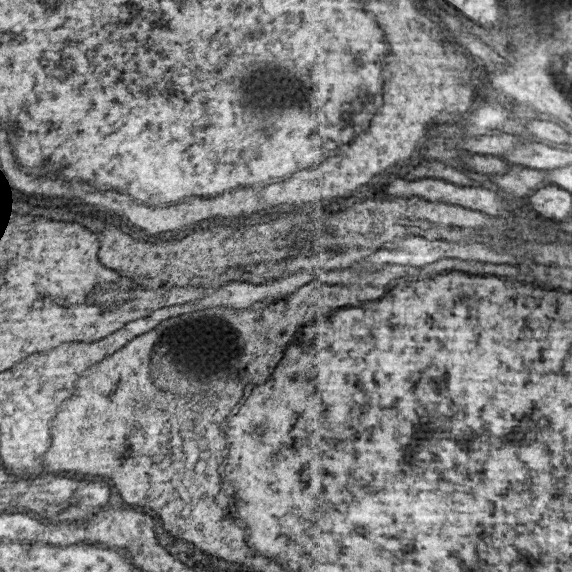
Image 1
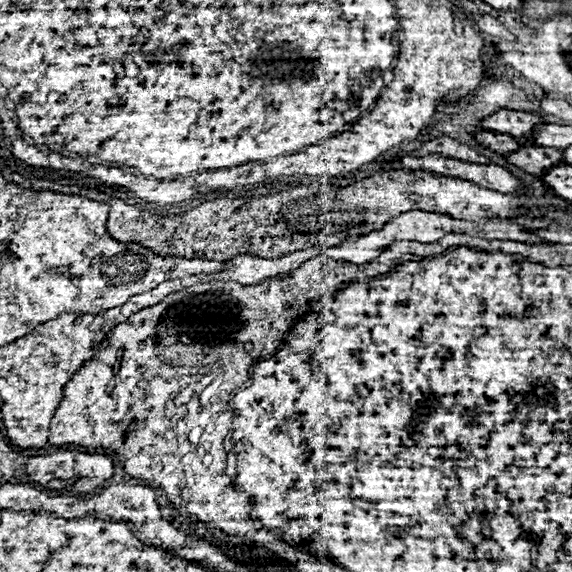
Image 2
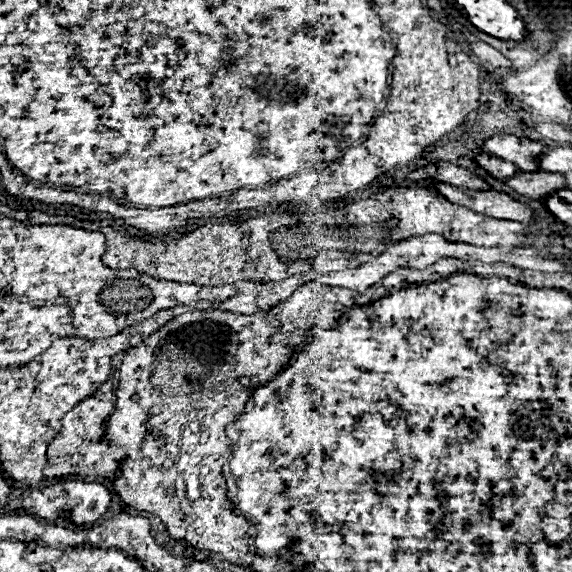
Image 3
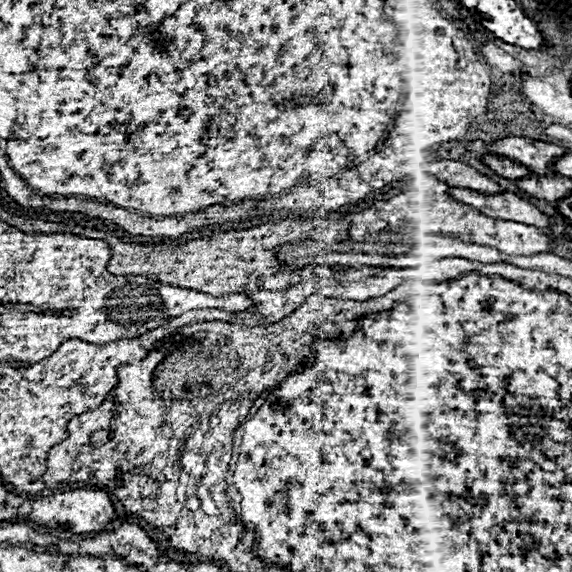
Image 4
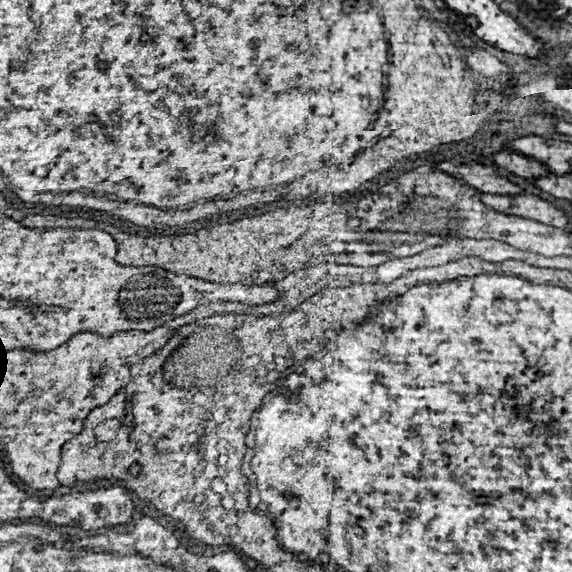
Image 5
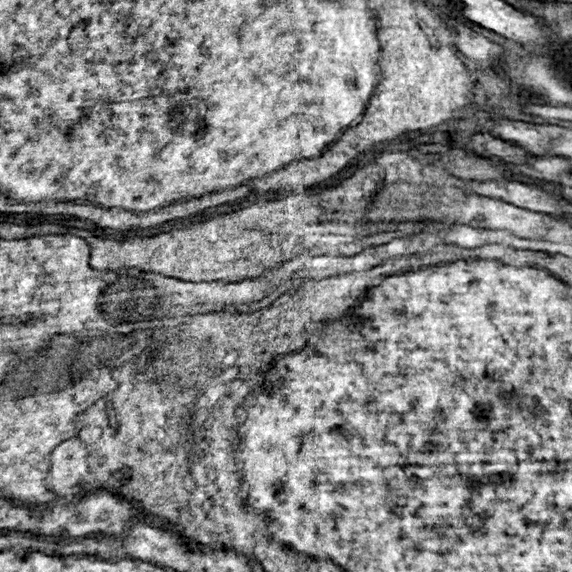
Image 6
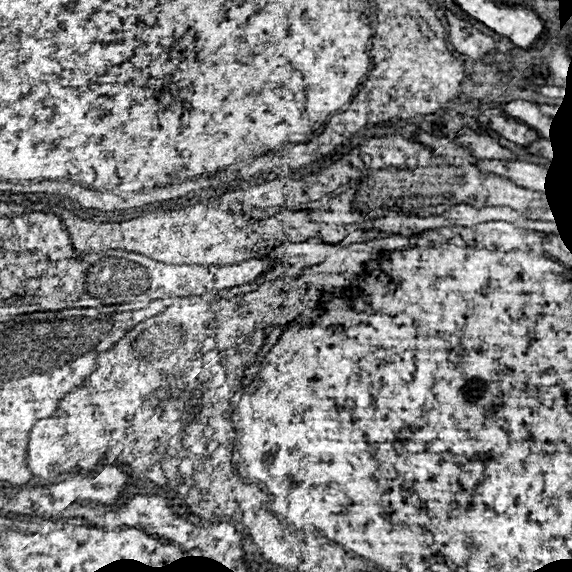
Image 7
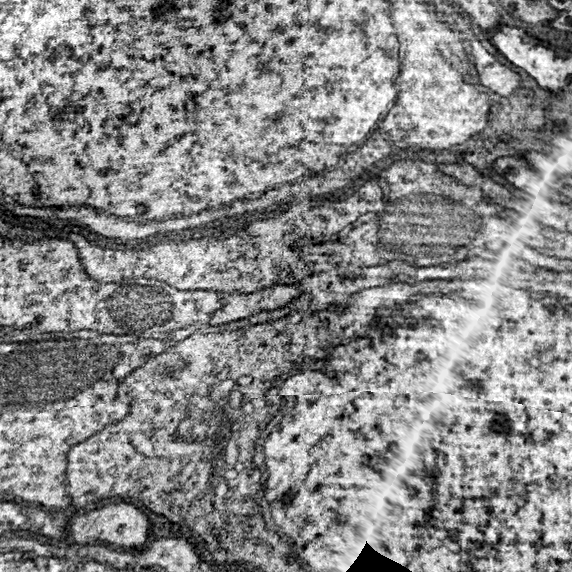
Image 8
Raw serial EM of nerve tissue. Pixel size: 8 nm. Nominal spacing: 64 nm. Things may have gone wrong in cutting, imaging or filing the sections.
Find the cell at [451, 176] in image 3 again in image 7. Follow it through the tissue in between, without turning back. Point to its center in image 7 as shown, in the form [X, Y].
[483, 147]

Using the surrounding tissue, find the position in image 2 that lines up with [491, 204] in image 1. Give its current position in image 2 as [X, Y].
[498, 180]

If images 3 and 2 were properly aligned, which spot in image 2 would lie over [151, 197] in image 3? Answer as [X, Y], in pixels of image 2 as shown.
[158, 169]

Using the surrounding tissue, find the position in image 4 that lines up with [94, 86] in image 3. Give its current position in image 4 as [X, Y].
[101, 92]

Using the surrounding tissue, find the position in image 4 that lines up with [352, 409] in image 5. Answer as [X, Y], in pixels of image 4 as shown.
[341, 422]

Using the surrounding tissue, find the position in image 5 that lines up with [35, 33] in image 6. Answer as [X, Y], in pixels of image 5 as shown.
[50, 30]

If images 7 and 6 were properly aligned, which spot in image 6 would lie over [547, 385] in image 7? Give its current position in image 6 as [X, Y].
[555, 406]

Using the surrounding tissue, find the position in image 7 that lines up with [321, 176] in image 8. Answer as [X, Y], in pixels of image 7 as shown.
[301, 146]

